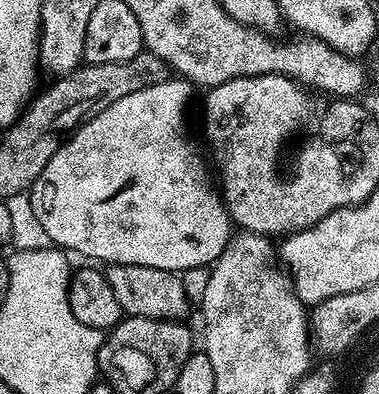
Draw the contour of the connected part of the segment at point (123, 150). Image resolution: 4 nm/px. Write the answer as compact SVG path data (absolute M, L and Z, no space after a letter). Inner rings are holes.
M166 77L147 89L139 89L139 93L130 93L127 97L115 101L115 105L103 109L103 113L99 113L99 117L91 117L91 121L82 123L61 144L60 149L55 153L55 157L51 157L51 161L47 161L43 173L39 173L39 177L27 192L31 201L31 209L35 209L35 217L39 220L39 225L43 225L50 244L56 245L69 253L78 251L79 254L86 255L89 258L86 260L96 261L101 265L111 263L147 265L151 269L163 269L174 273L184 273L196 267L209 267L220 257L231 238L231 230L229 231L231 220L229 211L225 208L225 201L221 197L221 192L214 184L213 187L209 184L209 171L205 168L205 163L201 160L201 155L197 152L192 137L189 136L189 98L193 94L195 94L194 88L186 79Z

